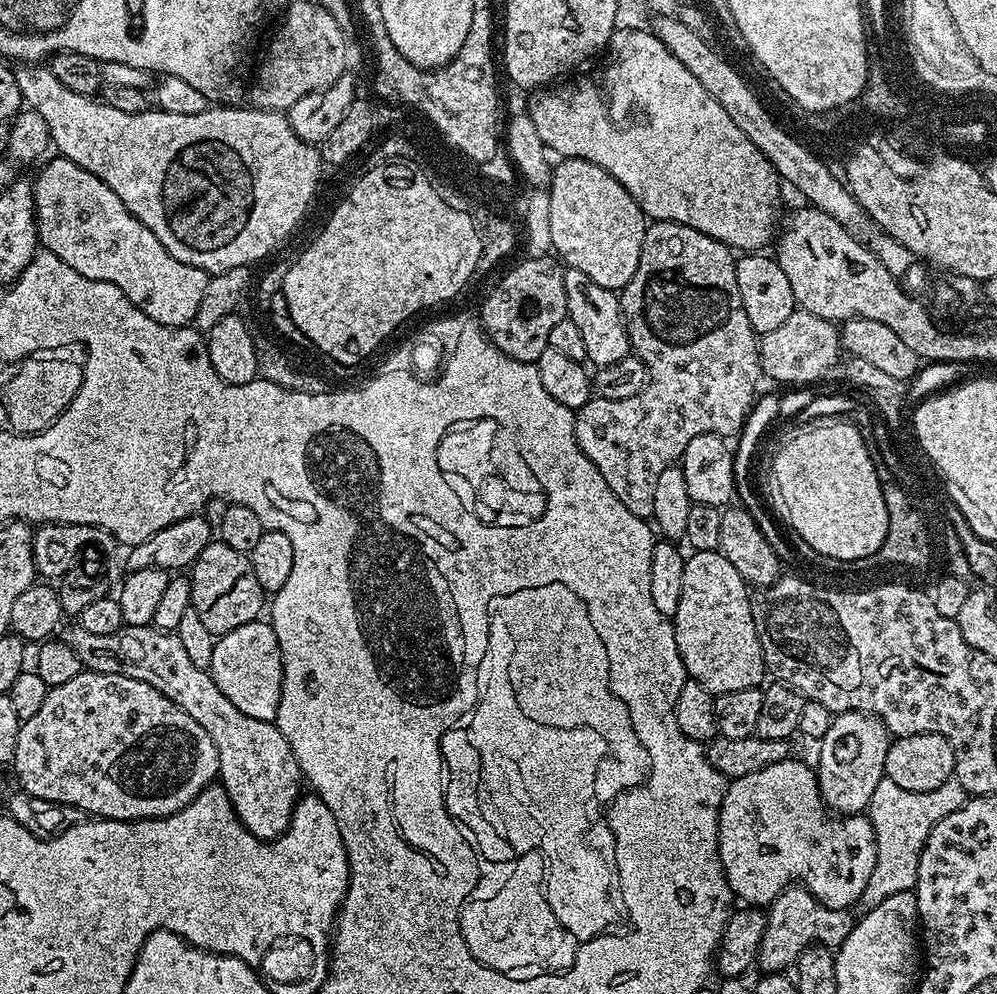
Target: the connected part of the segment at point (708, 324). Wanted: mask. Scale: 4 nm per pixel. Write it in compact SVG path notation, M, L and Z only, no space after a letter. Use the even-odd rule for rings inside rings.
M669 220L649 223L645 227L642 238L642 254L636 258L634 278L628 280L628 285L619 293L619 298L620 309L624 315L624 325L628 331L628 342L634 355L645 364L645 369L648 372L647 384L640 393L622 401L601 398L588 400L586 406L575 409L574 434L582 454L586 454L586 458L590 458L590 462L594 462L594 466L598 466L598 474L602 474L602 478L606 478L606 486L610 486L610 490L614 490L618 502L622 502L622 506L626 506L626 510L630 510L630 514L648 518L651 517L654 510L654 485L658 482L662 470L673 467L683 457L686 446L690 446L690 441L693 438L698 438L698 434L714 434L715 436L732 438L743 429L744 422L748 419L748 414L752 411L754 401L757 399L756 383L762 380L760 345L758 334L750 326L750 318L746 318L746 310L742 306L742 294L738 294L738 274L736 273L736 256L733 249L714 238L710 238L710 234L702 234L702 230L694 230L694 226L686 226Z

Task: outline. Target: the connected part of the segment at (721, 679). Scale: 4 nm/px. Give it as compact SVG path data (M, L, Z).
M692 552L685 559L682 574L682 598L678 598L678 610L674 617L678 654L684 663L685 673L697 680L704 689L713 694L730 690L760 688L765 683L766 669L764 651L754 626L752 597L749 585L744 583L742 574L730 566L730 562L719 552Z

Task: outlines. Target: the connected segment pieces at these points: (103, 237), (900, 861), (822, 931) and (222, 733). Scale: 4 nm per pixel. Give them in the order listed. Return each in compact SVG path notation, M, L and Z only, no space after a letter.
M56 154L53 157L37 174L32 190L36 199L36 234L39 243L47 251L58 254L58 258L62 258L70 270L78 270L78 274L91 280L118 286L118 290L122 290L122 294L126 294L126 298L130 298L138 310L154 318L154 322L171 328L189 327L198 314L202 294L206 294L209 273L203 272L198 266L178 262L178 258L171 256L152 230L137 216L130 214L118 194L114 194L114 190L110 190L110 186L103 184L97 176L82 170L82 166L64 156Z
M885 778L878 782L874 794L870 797L866 815L876 839L876 861L874 874L870 874L870 882L866 882L866 890L856 899L854 908L857 913L863 914L874 910L881 902L886 902L890 894L902 894L913 891L918 882L918 862L922 858L922 850L926 846L926 838L930 838L930 830L942 822L954 810L958 810L970 798L961 784L954 778L942 782L938 790L902 790Z
M803 886L782 890L782 894L778 894L778 898L767 905L766 915L768 925L760 943L758 957L758 968L761 968L759 971L764 974L791 969L804 950L815 944L827 946L832 950L839 949L857 921L857 917L849 909L827 908Z
M72 622L68 629L65 627L62 638L78 654L78 662L89 672L102 674L122 674L126 678L138 678L138 682L146 682L146 686L154 686L158 694L166 694L174 706L186 710L206 734L210 734L210 742L218 750L219 783L226 790L230 802L234 806L236 816L259 840L274 841L288 829L296 803L302 795L302 773L300 763L294 758L294 750L286 742L284 735L275 723L262 718L250 718L250 714L242 714L222 690L214 682L211 671L207 668L194 666L194 661L186 655L179 635L176 632L163 632L151 626L125 626L114 630L114 634L90 634L90 630L82 630L79 622Z

